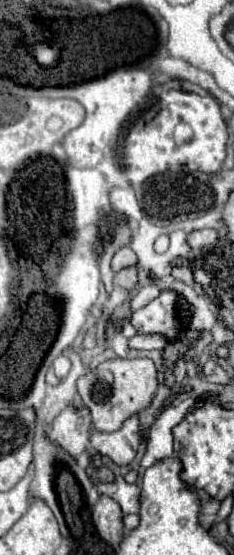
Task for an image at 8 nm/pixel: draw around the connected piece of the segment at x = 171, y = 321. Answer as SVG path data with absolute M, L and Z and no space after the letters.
M162 291L160 297L156 297L146 307L138 309L136 315L132 315L132 325L138 333L160 333L168 341L174 341L178 337L178 323L174 317L174 303L176 293L174 291Z

